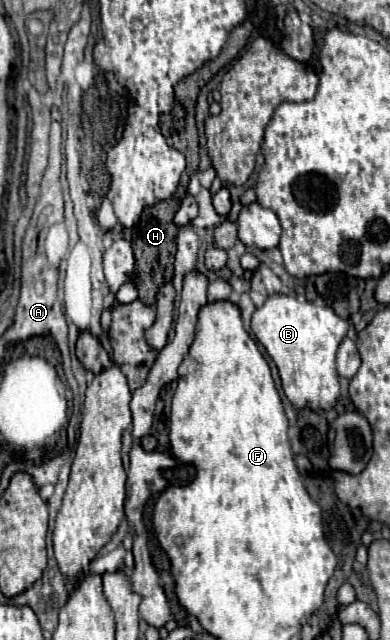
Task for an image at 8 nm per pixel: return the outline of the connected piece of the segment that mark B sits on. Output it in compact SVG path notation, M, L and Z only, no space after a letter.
M305 295L268 296L266 304L256 308L252 316L252 330L258 342L276 362L282 388L290 404L298 410L330 410L334 408L340 386L336 372L336 350L346 336L350 322L336 316L332 307L306 300Z

